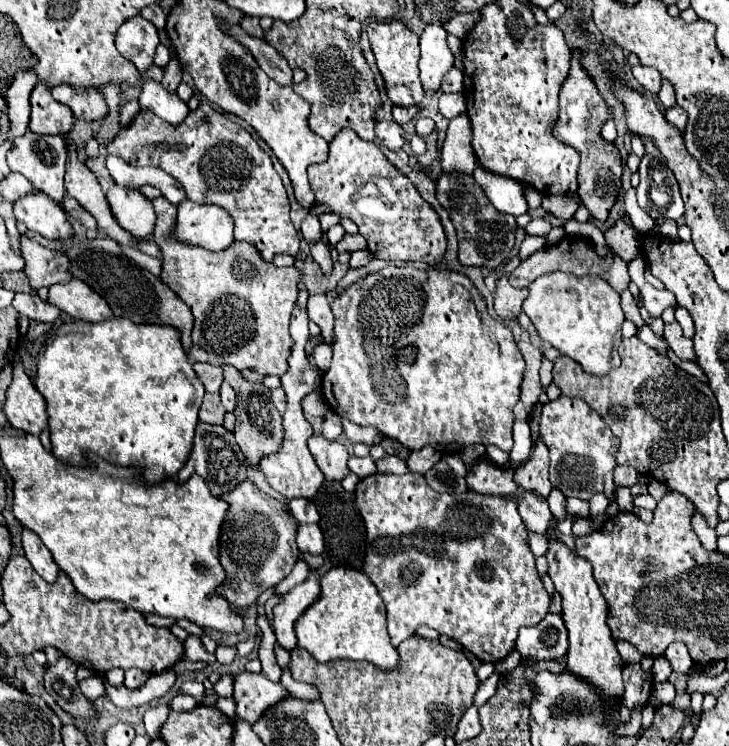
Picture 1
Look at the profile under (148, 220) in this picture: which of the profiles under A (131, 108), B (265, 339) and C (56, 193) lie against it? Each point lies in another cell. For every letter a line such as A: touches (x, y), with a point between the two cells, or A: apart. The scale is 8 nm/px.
A: apart
B: touches (155, 219)
C: apart

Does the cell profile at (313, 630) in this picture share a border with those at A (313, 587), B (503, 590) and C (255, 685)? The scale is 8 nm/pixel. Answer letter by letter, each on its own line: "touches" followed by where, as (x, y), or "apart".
A: touches (306, 609)
B: touches (384, 605)
C: apart

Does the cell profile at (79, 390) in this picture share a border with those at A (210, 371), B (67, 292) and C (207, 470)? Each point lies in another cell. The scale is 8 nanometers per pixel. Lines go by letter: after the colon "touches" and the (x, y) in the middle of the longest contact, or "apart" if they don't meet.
A: touches (198, 378)
B: touches (93, 322)
C: touches (190, 450)

